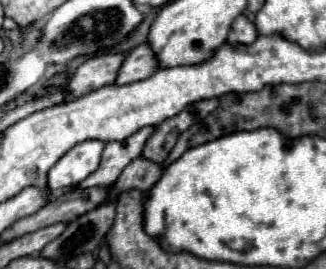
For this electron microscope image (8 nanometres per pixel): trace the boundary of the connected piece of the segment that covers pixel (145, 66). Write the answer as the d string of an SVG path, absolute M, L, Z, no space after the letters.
M148 42L136 46L126 62L122 64L120 72L118 72L118 78L116 78L116 84L130 84L130 82L138 82L138 80L144 80L148 76L152 76L156 70L158 70L158 60L156 60L156 54L154 50L150 48Z

